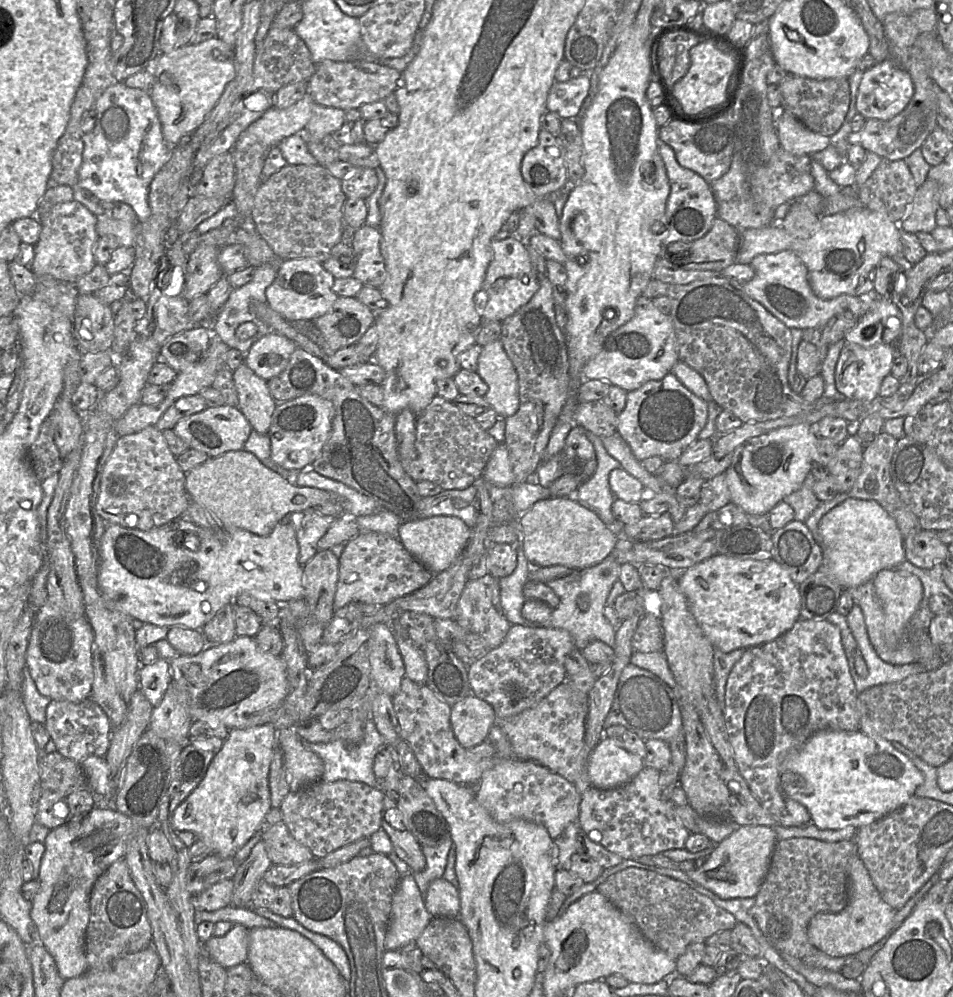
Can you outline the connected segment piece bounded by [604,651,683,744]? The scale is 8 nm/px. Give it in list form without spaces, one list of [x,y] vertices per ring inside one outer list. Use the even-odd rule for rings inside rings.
[[[633,651],[630,664],[622,671],[614,695],[612,707],[605,718],[604,729],[621,725],[637,734],[644,741],[663,740],[669,744],[683,736],[683,722],[678,696],[673,688],[648,670],[633,664],[636,651]]]

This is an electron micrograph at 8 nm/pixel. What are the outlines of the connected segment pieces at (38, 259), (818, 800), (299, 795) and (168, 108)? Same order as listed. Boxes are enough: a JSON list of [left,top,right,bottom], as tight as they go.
[[29,200,99,284],[781,730,924,829],[280,780,385,859],[151,37,235,145]]

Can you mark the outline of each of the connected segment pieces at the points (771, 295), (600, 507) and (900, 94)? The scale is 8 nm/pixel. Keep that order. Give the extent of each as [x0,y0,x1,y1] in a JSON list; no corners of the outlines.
[[742,250,882,329],[575,431,621,526],[857,58,914,120]]

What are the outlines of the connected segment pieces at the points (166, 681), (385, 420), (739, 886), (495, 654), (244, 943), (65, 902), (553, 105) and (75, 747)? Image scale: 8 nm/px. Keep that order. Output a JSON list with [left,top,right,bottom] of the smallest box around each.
[[138,658,173,706],[267,347,422,520],[686,827,777,899],[469,625,574,719],[205,924,250,968],[30,799,133,980],[546,74,589,119],[46,699,113,764]]

